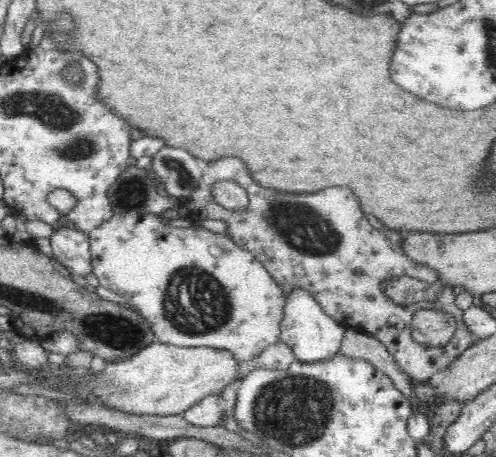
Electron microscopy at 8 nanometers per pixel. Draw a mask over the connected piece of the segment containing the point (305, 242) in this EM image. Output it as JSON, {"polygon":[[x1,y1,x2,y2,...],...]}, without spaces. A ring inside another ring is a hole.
{"polygon":[[228,157,204,165,197,190,183,202,198,223,205,219,226,221,230,238,238,247,251,251,259,259,284,293,294,286,304,286,326,314,344,326,377,337,406,376,416,383,440,377,460,354,478,342,465,328,463,310,455,304,456,293,452,286,445,285,436,301,420,301,410,307,394,305,382,293,381,281,391,277,408,276,438,283,441,281,440,274,408,256,400,244,403,232,391,228,384,232,372,227,367,214,360,209,358,197,348,187,326,187,312,195,268,191,251,179,240,159],[220,181,235,181,247,191,247,212,238,214,214,200,214,185],[424,309,445,311,455,317,457,328,446,345,428,348,414,340,412,321,416,313]]}

